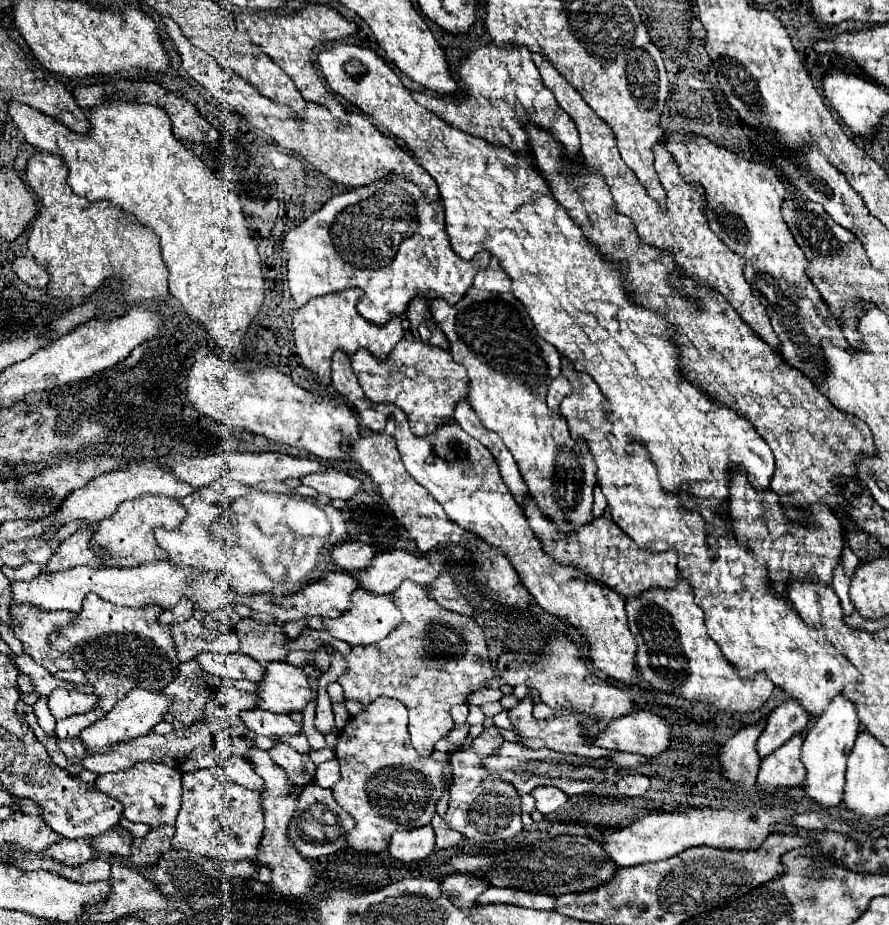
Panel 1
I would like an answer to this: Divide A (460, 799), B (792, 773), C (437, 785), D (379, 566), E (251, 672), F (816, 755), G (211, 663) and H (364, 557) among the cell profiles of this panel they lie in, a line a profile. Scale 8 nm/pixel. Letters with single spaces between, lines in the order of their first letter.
A
B
C
D
E G
F
H

